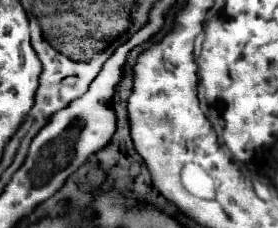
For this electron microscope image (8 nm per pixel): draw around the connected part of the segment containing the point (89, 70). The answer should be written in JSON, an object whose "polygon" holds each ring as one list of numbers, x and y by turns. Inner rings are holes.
{"polygon":[[33,19,33,25,31,25,31,45,33,49,37,51,41,63,43,63,43,73,41,73,41,79,39,79,39,89,37,89,37,95,35,95,35,105,63,105,67,107,73,99,81,97,89,83,97,77,101,65,107,61,107,57,113,53,113,49,119,45,119,39,115,39,111,45,107,45,107,49,101,49,101,53,91,59,89,63,75,63,67,57,63,57,61,53,57,53,41,35,41,27,37,25,37,21]]}

